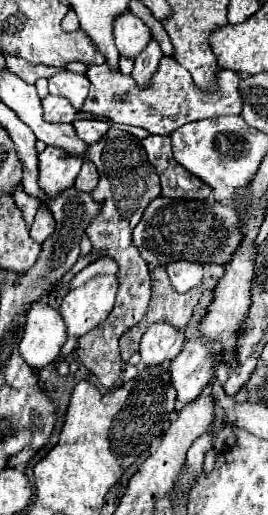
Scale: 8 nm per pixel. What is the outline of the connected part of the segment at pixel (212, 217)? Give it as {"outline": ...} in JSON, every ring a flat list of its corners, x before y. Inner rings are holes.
{"outline":[[157,197,149,203,133,231,133,243,149,267,161,267,179,259,227,265,241,243,241,215,233,207,209,201,183,201]]}

